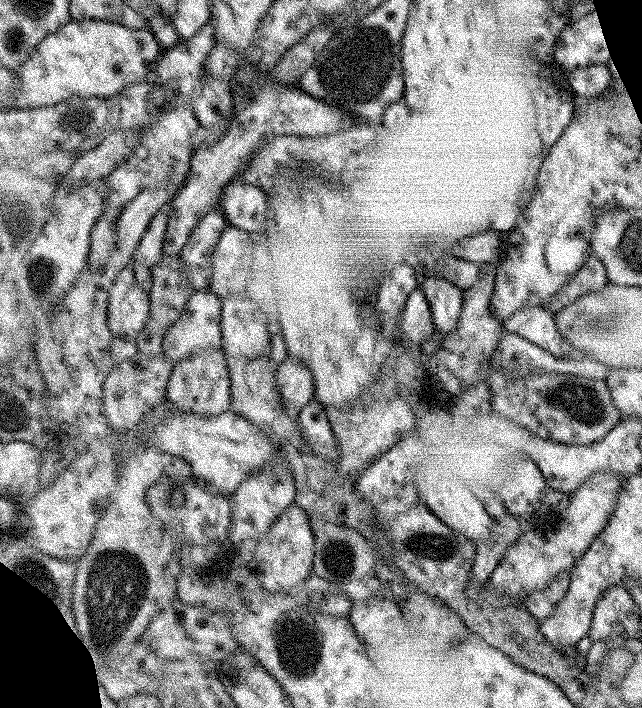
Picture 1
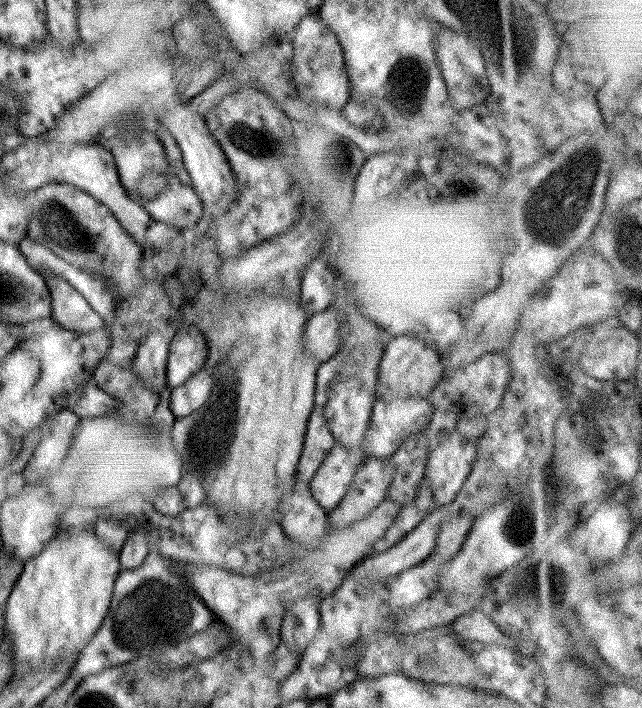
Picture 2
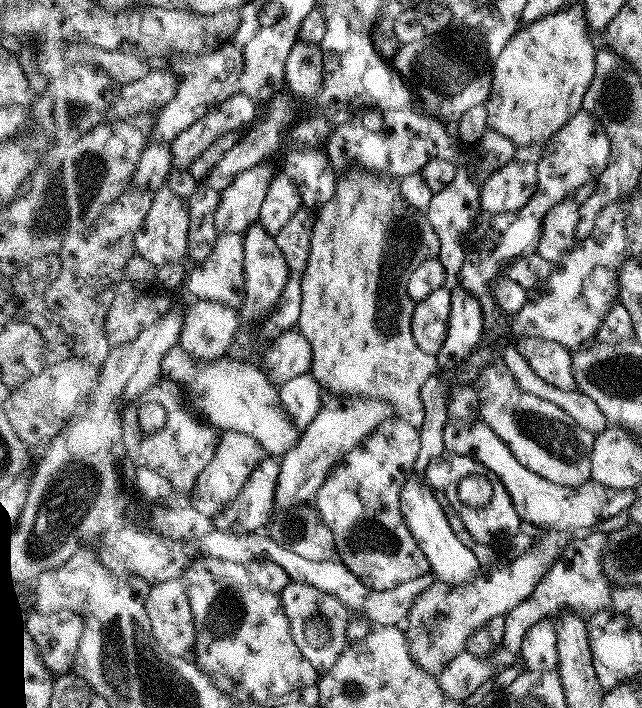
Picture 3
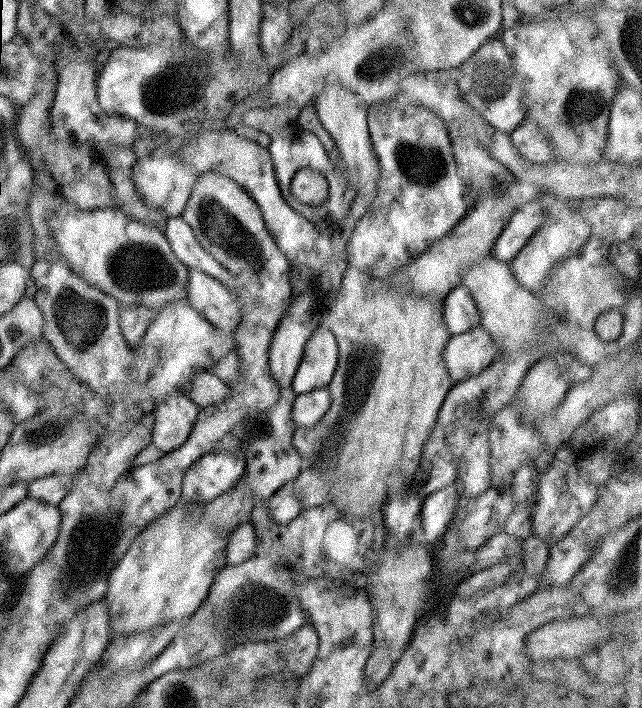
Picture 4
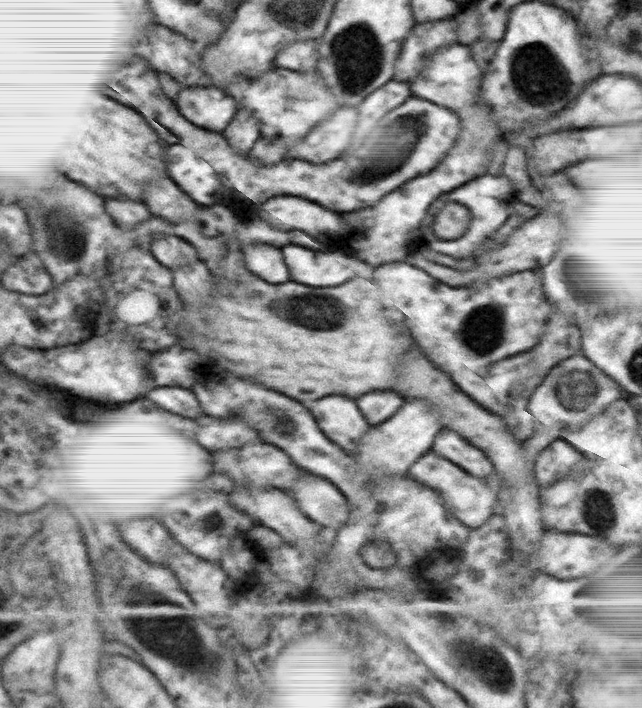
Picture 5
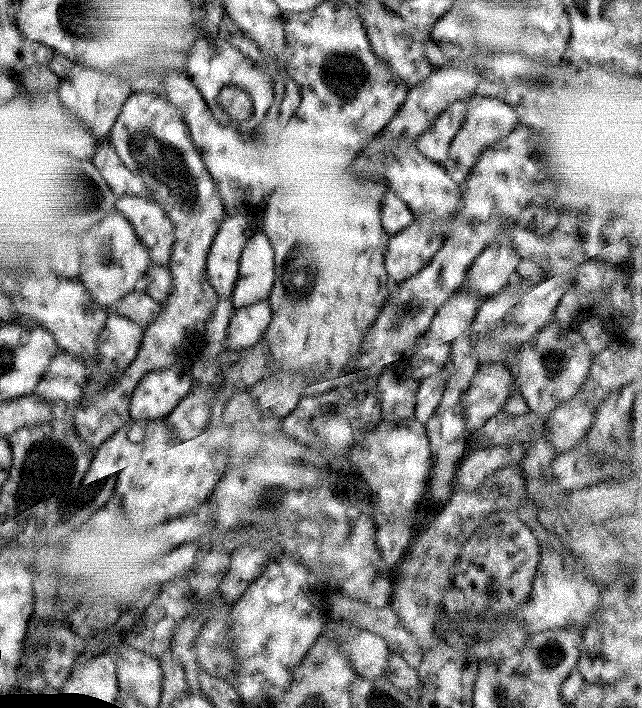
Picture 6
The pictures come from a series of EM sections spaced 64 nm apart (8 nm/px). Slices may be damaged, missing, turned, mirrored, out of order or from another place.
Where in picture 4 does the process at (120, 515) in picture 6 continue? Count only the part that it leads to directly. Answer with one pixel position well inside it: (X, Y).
(72, 658)

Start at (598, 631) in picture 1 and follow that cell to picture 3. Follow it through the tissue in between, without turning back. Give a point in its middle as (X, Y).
(538, 652)

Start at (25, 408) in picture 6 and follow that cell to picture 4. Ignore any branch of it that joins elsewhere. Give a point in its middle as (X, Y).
(52, 490)

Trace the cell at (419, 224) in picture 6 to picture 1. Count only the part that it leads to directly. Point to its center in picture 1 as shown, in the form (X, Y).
(295, 382)

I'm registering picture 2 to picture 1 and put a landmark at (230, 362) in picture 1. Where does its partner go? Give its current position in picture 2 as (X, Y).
(372, 381)

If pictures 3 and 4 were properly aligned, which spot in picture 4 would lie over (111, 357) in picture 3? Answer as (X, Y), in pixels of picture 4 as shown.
(637, 391)

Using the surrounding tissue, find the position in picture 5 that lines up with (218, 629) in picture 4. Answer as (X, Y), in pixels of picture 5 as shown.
(39, 194)

